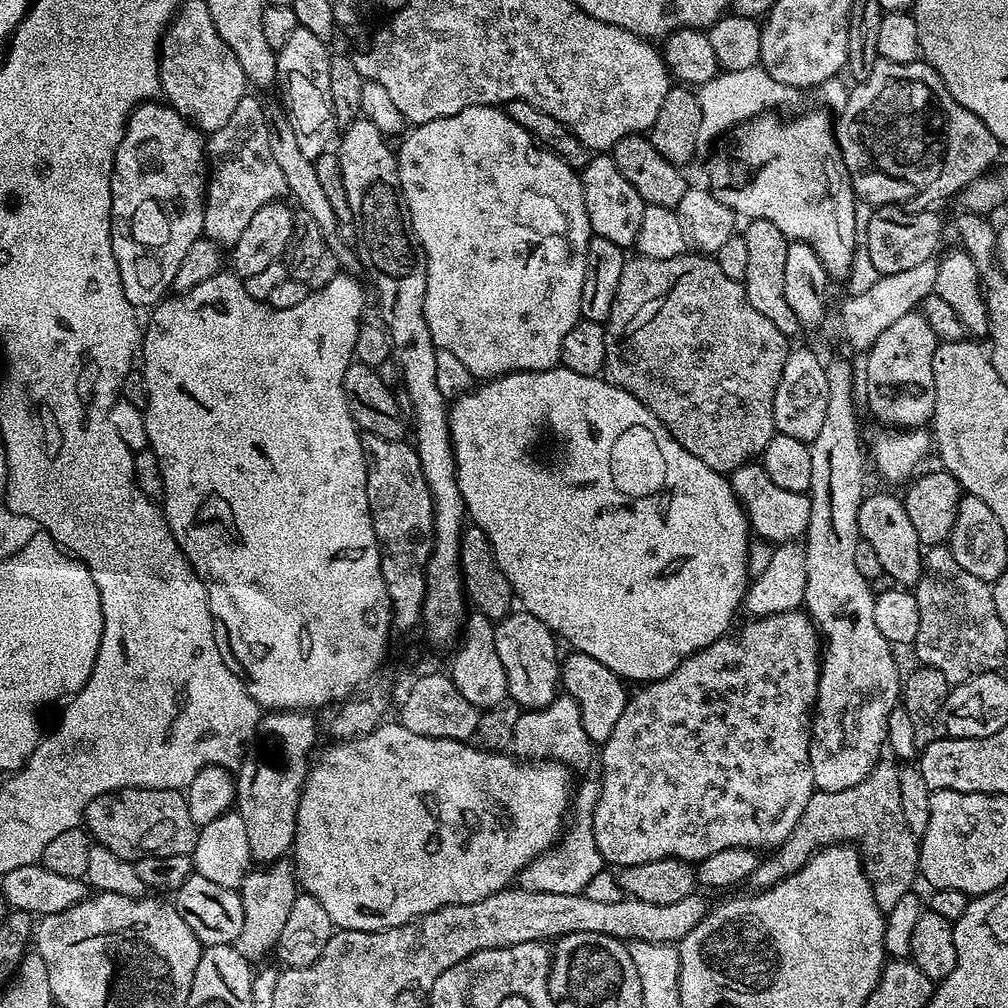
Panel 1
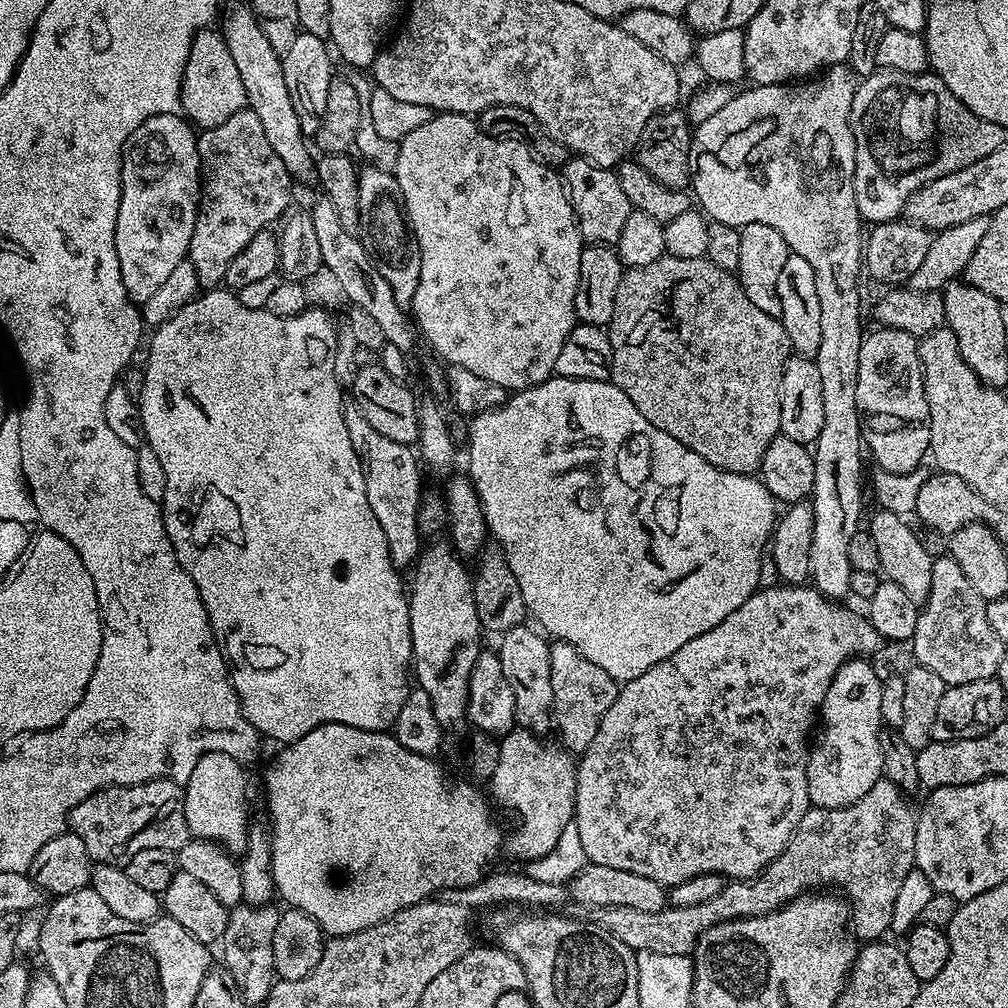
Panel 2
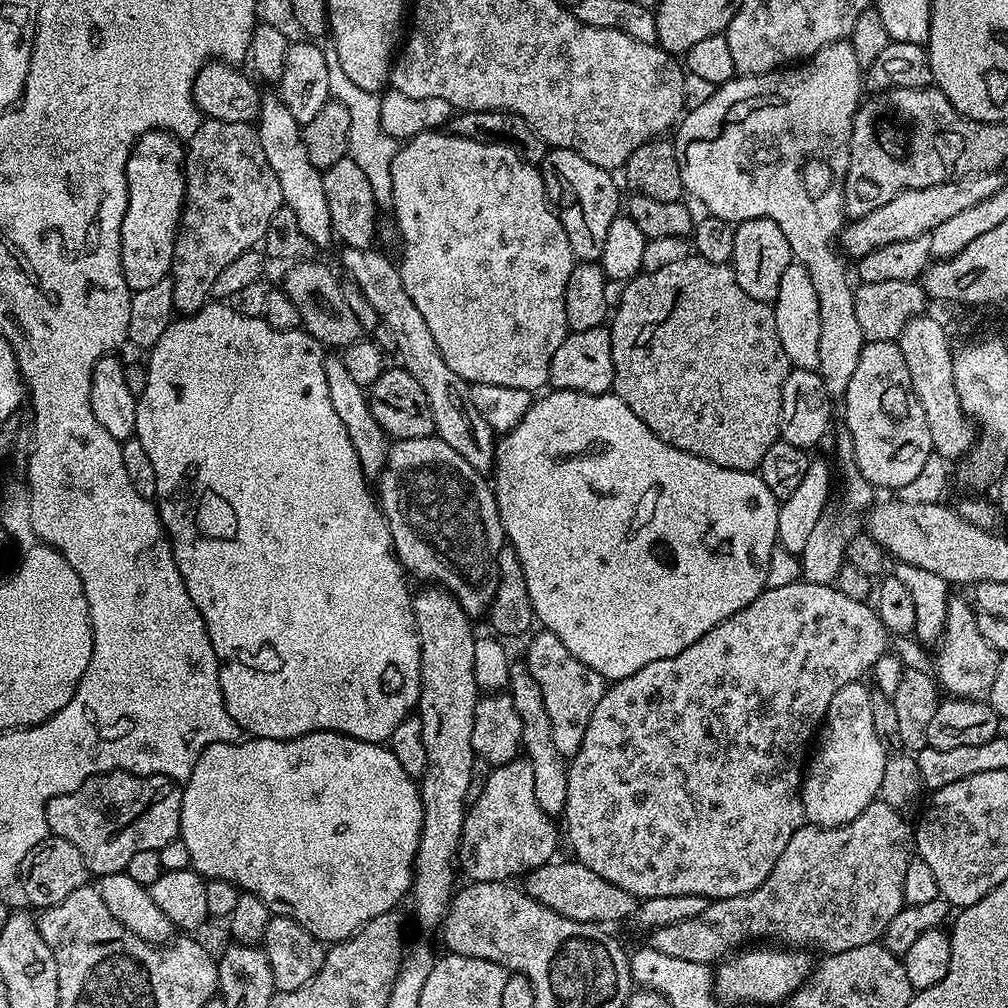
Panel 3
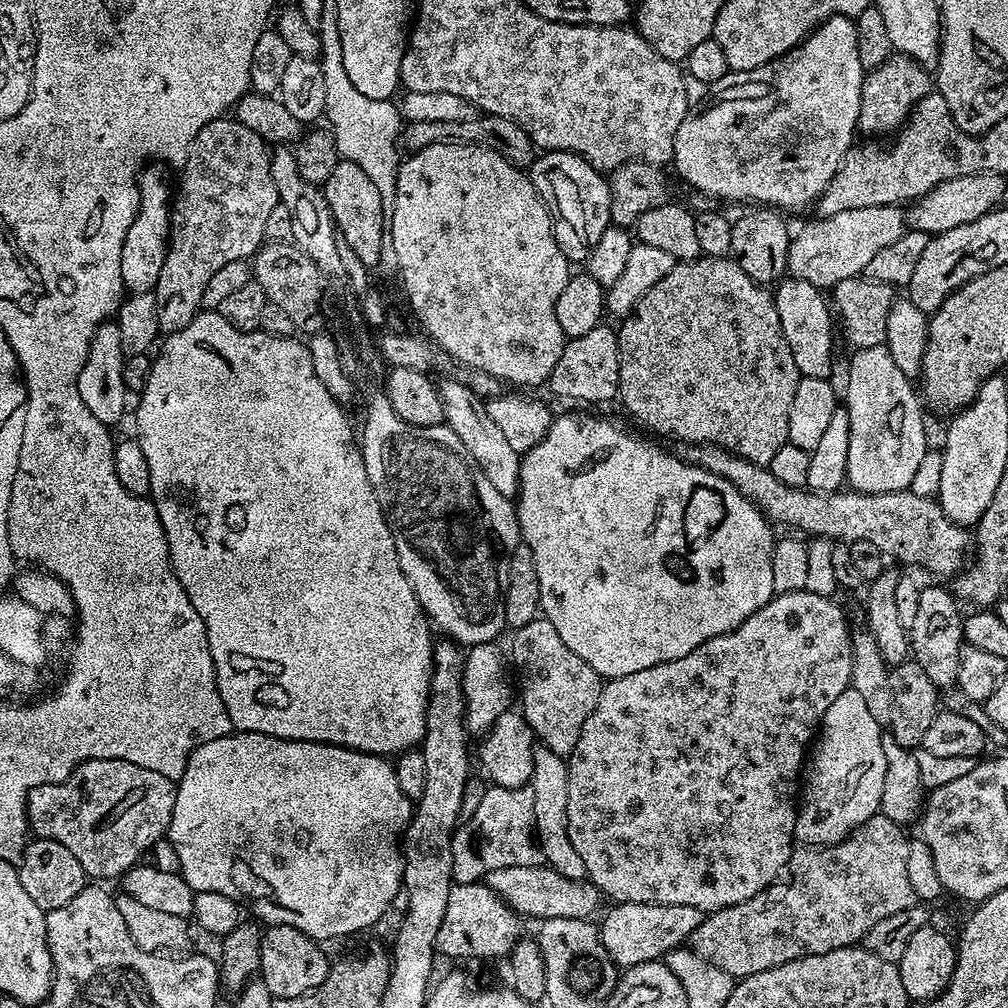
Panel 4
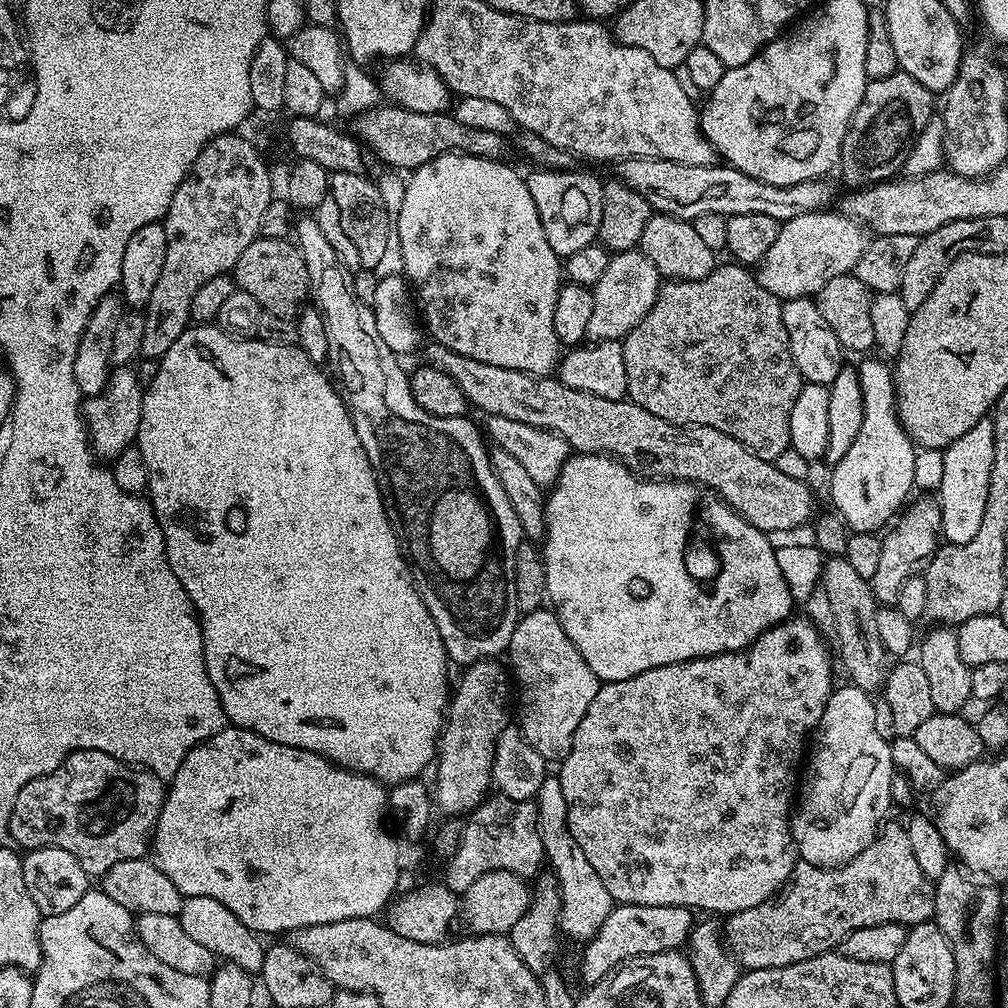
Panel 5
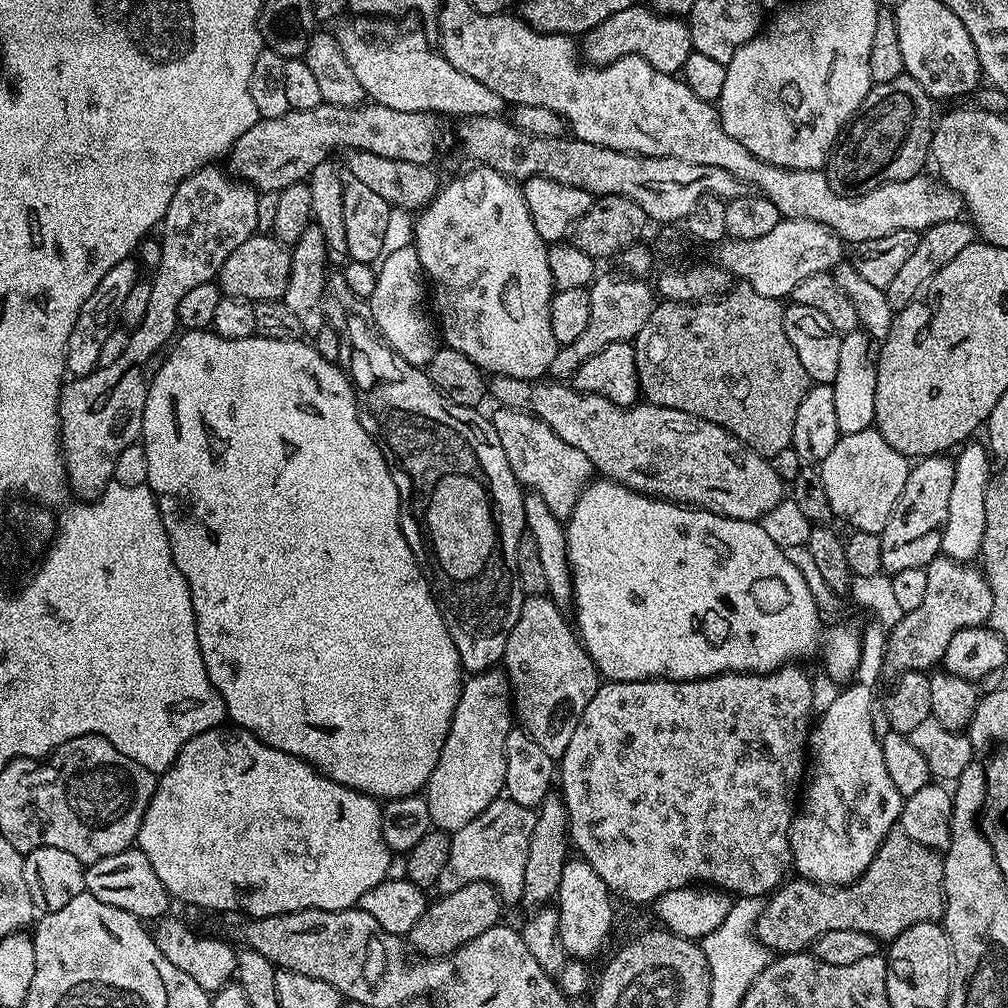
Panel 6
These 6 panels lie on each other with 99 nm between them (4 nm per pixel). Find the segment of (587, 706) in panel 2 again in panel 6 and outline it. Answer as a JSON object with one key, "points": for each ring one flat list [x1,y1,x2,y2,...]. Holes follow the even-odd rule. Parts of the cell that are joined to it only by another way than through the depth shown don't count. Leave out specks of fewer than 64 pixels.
{"points":[[548,596,527,597,518,614,518,622,514,622,514,630,510,630,502,661,503,671,507,673,511,684,511,699,519,723,534,738,534,742,538,742,538,746,542,746,542,750,546,750,546,754,553,758,558,758,566,750,578,726,578,718,582,718,582,710,586,710,590,698,594,698,602,683,596,663,585,652,569,617,567,620,564,616,567,615]]}

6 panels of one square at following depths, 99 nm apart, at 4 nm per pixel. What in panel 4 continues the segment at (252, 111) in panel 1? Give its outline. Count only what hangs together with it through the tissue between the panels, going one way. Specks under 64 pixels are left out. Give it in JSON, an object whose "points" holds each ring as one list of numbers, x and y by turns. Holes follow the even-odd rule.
{"points":[[221,118,202,126,202,130,198,130,191,148,188,149,188,160,182,165,181,172,184,173,180,176,180,193,177,196,175,193,170,204,170,235,166,262,162,266,162,274,158,274,158,282,154,289,156,309,158,309,158,318,160,319,160,330,164,334,171,334,190,326,190,322,196,317,196,313,201,311,200,303,202,302,202,294,206,291,206,282,210,282,210,278,214,278,216,271,222,270,222,266,226,266,230,262,255,257,266,240,264,237,266,218,269,217,270,210,274,209,276,204,280,202,278,190,274,186,274,178,272,177,272,158,269,145,265,144,264,139,258,134,254,134,254,130,250,130,250,126,242,126,242,122,238,122,234,118]]}

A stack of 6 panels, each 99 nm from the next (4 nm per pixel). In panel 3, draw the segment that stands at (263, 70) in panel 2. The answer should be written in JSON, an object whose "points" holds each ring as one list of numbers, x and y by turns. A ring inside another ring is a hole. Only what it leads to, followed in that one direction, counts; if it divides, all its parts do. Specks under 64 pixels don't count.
{"points":[[261,95,258,131,262,150,266,150,266,162,270,162,270,170,274,170,274,178,278,178,278,186,282,186,283,205,294,212,298,227,313,246,333,243,334,233,330,220,330,206,326,206,326,190,322,190,322,172,310,162,310,154,306,154,302,126,286,110,279,95]]}

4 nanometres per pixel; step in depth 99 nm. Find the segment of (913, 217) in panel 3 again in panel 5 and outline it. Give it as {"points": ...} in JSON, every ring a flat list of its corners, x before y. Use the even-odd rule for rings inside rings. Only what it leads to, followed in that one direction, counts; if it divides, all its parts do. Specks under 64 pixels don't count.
{"points":[[839,210,828,211,798,214,798,218,783,221,778,238,774,238,774,246,770,246,760,259,760,284,766,286,770,294,780,297,781,301,815,297,816,292,830,282,830,278,849,275,868,248,869,229]]}

